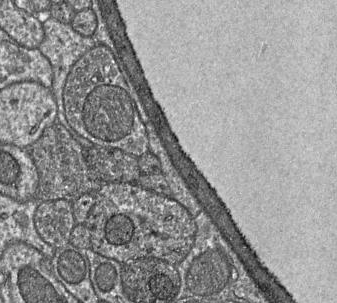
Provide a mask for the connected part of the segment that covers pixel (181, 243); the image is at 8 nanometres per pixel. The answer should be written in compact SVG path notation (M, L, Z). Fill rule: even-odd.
M105 182L94 194L94 204L84 223L94 252L124 264L155 257L173 265L190 251L196 224L188 211L169 196L157 194L137 183Z

